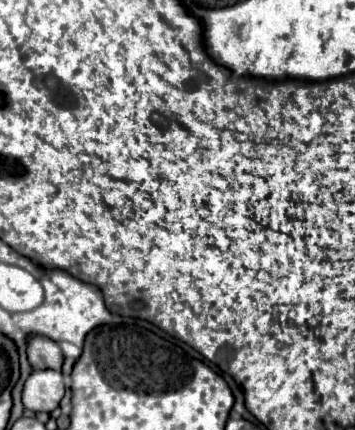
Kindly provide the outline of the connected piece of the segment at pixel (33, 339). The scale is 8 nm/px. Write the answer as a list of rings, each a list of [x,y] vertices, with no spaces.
[[[28,335],[26,339],[26,353],[32,369],[56,369],[62,367],[62,353],[60,347],[42,335]]]

